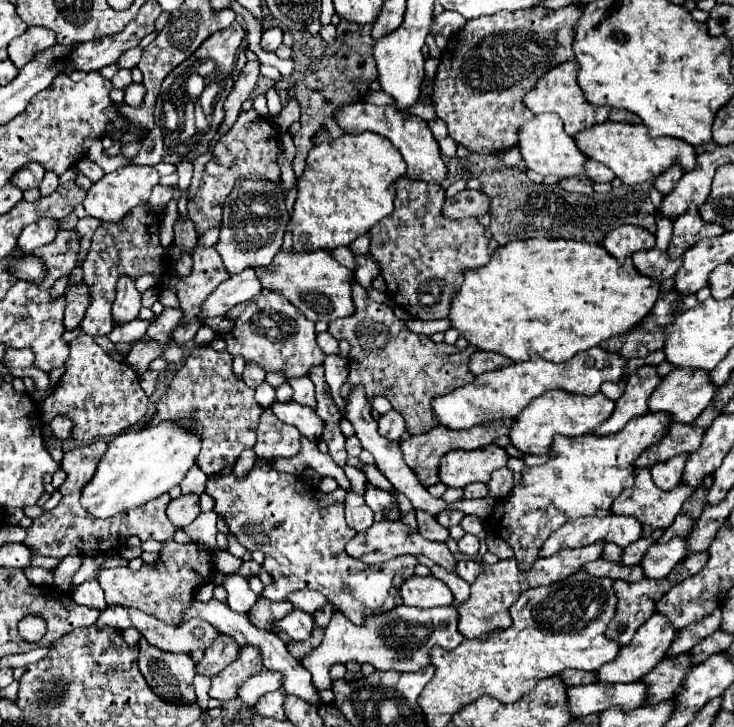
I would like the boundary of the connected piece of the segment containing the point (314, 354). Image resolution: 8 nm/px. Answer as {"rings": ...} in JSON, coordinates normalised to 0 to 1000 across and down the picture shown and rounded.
{"rings":[[[380,403],[350,406],[317,422],[312,431],[285,439],[282,447],[309,469],[309,483],[317,491],[331,488],[334,497],[347,497],[361,510],[388,510],[394,521],[413,519],[426,502],[437,502],[443,497],[443,486],[429,469],[429,444]]]}

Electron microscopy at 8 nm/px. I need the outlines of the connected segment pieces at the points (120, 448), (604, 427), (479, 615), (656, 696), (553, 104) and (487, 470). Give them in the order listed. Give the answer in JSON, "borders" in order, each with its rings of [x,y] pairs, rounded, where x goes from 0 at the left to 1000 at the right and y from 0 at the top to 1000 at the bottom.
{"borders":[[[[222,579],[214,587],[159,598],[138,629],[127,659],[110,675],[110,697],[127,711],[138,714],[192,697],[244,667],[257,642],[266,637],[271,618],[274,604],[266,596],[247,590],[236,579]]],[[[873,505],[868,508],[857,521],[851,541],[846,549],[841,549],[838,563],[830,574],[830,579],[822,579],[805,598],[830,598],[841,596],[849,585],[854,585],[857,576],[873,574],[881,568],[881,549],[890,541],[890,532],[901,524],[892,505]]],[[[624,759],[617,762],[617,765],[623,773],[646,770],[658,774],[655,791],[642,805],[639,824],[634,829],[623,832],[623,843],[625,843],[625,871],[634,879],[661,879],[666,868],[693,862],[693,835],[710,818],[710,802],[707,802],[710,785],[704,780],[704,772],[702,769],[691,769],[691,772],[677,772],[677,774],[666,777],[657,768],[650,766],[650,763],[639,765]]],[[[939,898],[914,904],[901,909],[901,915],[892,915],[892,920],[887,920],[873,937],[881,942],[881,961],[879,967],[901,967],[909,964],[911,959],[917,959],[920,948],[928,945],[928,937],[933,931],[933,926],[941,920],[941,909],[939,909]]],[[[770,84],[764,89],[756,89],[753,95],[748,95],[748,100],[743,100],[737,106],[737,111],[732,111],[732,117],[713,133],[713,142],[718,144],[721,153],[726,153],[729,158],[734,155],[759,155],[764,164],[767,164],[767,175],[770,175],[770,183],[772,186],[783,186],[789,180],[794,180],[797,175],[808,175],[813,166],[816,166],[816,158],[813,153],[824,153],[824,161],[827,161],[827,153],[830,147],[824,150],[813,150],[808,144],[802,144],[792,128],[792,120],[786,117],[786,87],[783,84]]],[[[674,609],[661,612],[655,618],[620,618],[601,629],[598,640],[598,662],[609,670],[634,670],[639,664],[663,664],[666,653],[674,645],[691,640],[693,626],[688,618],[677,615]]]]}

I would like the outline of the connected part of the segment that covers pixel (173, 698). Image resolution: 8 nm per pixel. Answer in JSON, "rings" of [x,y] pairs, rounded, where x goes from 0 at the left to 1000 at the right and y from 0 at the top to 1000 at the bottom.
{"rings":[[[192,876],[189,882],[189,920],[203,939],[206,950],[230,964],[230,967],[263,967],[263,931],[266,931],[266,912],[257,901],[241,901],[219,895]]]}

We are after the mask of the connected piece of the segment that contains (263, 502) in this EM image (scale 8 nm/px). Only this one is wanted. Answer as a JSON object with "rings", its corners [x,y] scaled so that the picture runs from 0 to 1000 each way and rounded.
{"rings":[[[353,631],[345,645],[331,656],[312,653],[293,653],[282,659],[282,681],[293,686],[293,706],[301,708],[312,725],[312,730],[326,741],[334,755],[353,755],[361,763],[358,783],[372,791],[372,802],[358,810],[358,821],[366,827],[386,827],[394,816],[407,810],[429,810],[440,816],[459,840],[467,840],[484,860],[492,860],[497,849],[511,843],[525,843],[527,838],[544,835],[549,827],[544,821],[544,802],[563,791],[568,769],[563,763],[538,766],[535,772],[516,774],[516,777],[497,777],[470,761],[470,750],[475,741],[484,739],[484,728],[470,719],[467,692],[456,692],[451,697],[435,697],[429,678],[421,664],[410,656],[391,653],[375,648],[366,637]]]}

